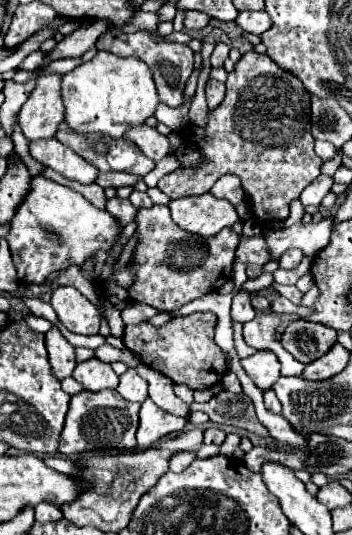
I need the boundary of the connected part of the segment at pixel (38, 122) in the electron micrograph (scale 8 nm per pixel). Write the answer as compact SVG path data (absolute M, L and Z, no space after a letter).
M44 76L36 82L30 98L18 114L18 124L26 140L54 138L58 124L64 120L64 104L60 96L60 76Z

